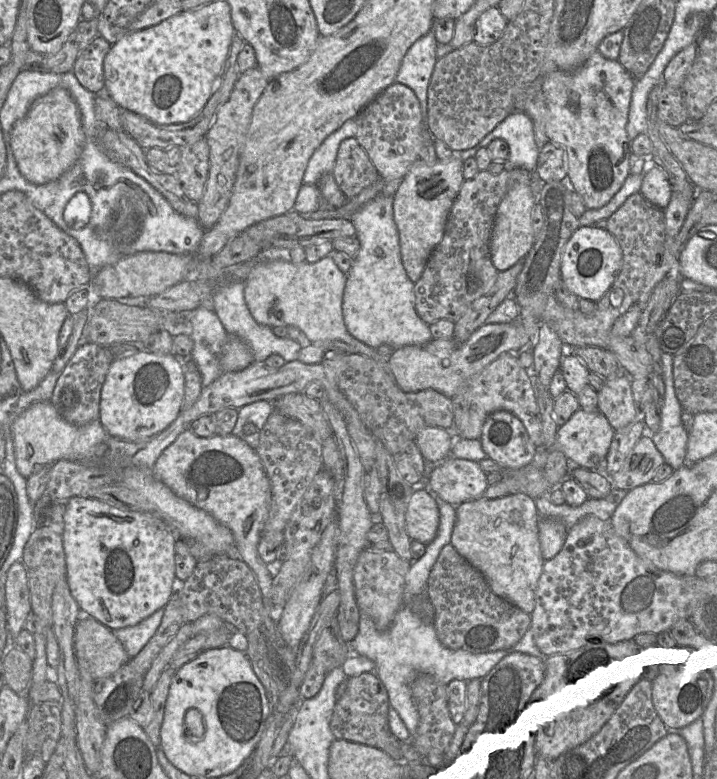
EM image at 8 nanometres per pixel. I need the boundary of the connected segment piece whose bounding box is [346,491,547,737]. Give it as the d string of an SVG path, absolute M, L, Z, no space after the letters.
M428 491L439 507L440 525L436 538L427 545L425 555L413 561L406 576L403 602L395 618L386 631L379 631L373 619L367 614L360 615L359 632L349 644L351 653L367 657L375 664L375 674L385 686L390 707L395 709L404 722L411 736L415 736L419 724L419 713L412 697L411 685L419 674L426 673L436 677L441 683L448 685L453 680L469 682L482 680L504 657L511 653L523 653L538 658L546 665L543 653L534 641L529 629L523 638L512 648L485 654L471 654L455 651L445 647L439 640L434 623L424 622L417 614L416 597L427 593L431 570L442 549L451 542L452 532L456 523L456 507L443 501L433 491Z

